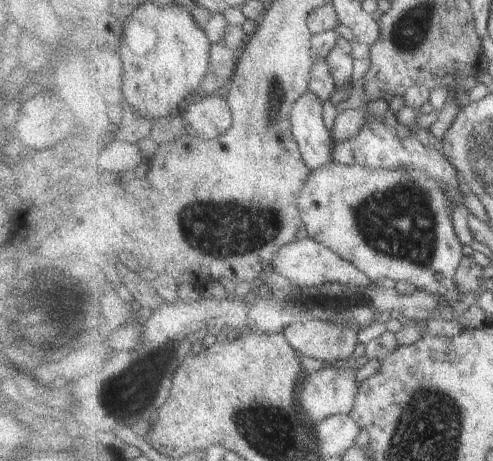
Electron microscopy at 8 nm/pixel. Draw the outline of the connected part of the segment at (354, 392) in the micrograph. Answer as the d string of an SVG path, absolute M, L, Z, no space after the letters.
M328 364L317 372L309 373L300 384L299 400L300 408L308 412L308 416L314 423L326 420L334 415L351 414L363 390L363 382L358 382L356 372L360 368L343 368Z

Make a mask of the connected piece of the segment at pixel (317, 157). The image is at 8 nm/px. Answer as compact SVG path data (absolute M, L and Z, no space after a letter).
M309 90L292 111L296 140L312 171L335 160L336 140L333 130L324 124L324 106L324 100Z

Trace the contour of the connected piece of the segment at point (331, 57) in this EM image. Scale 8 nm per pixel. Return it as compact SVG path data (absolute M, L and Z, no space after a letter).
M341 36L336 48L326 55L328 66L330 66L330 70L332 70L338 86L337 90L342 90L342 88L346 88L348 84L352 84L355 76L356 60L354 51L352 41Z

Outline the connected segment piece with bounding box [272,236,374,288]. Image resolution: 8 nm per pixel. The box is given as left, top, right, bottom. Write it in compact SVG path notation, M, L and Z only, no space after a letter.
M310 236L287 244L272 265L276 272L285 276L295 285L304 288L320 287L324 286L324 284L336 282L362 288L362 286L370 286L370 284L374 283L351 260L346 260L335 249L314 240Z

